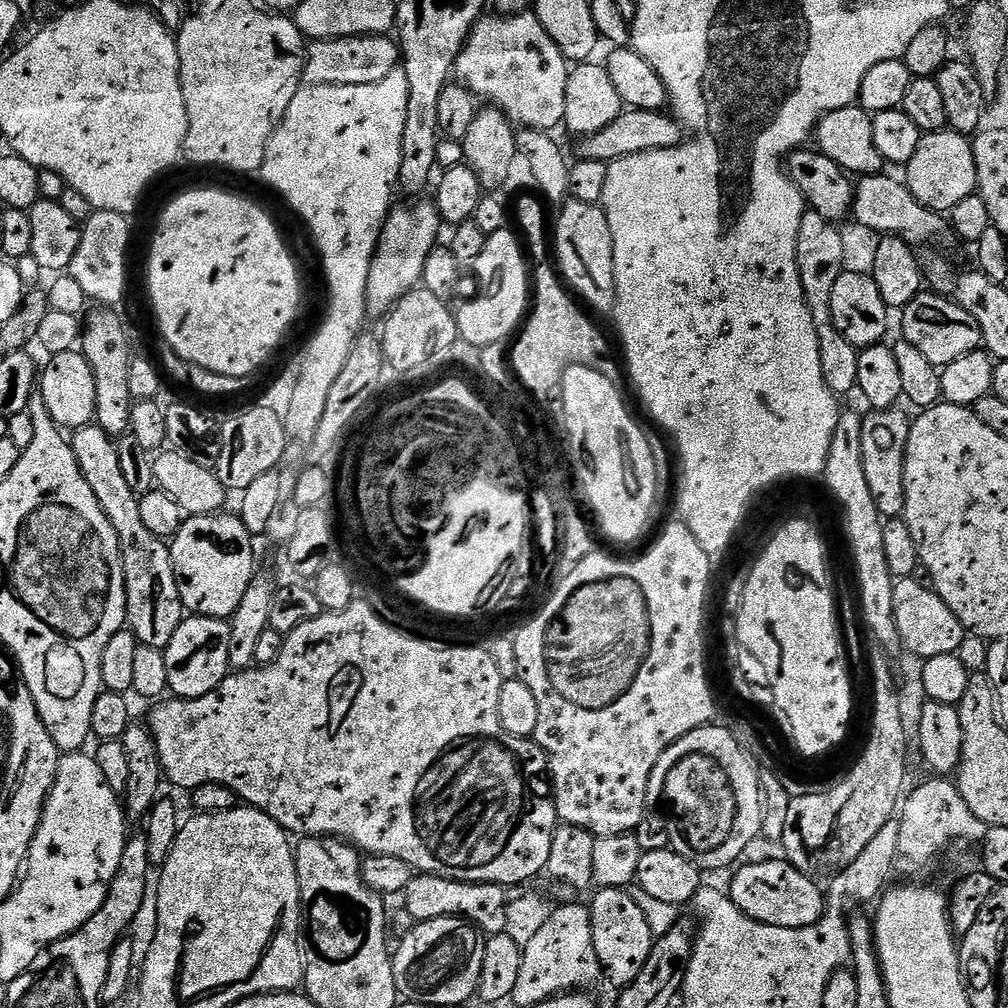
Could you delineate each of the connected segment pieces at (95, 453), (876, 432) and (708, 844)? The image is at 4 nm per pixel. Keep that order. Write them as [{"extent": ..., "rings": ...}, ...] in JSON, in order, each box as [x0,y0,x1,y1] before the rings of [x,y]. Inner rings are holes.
[{"extent":[70,422,186,650],"rings":[[[93,422],[84,428],[75,429],[71,433],[70,443],[74,450],[74,458],[78,458],[78,466],[86,482],[90,482],[90,490],[94,490],[94,498],[98,498],[106,518],[110,518],[120,539],[120,555],[124,557],[127,627],[141,644],[150,644],[154,648],[163,650],[167,648],[170,638],[174,638],[174,630],[178,630],[178,626],[186,619],[186,609],[178,594],[178,582],[174,578],[172,549],[161,537],[150,534],[150,530],[146,530],[146,522],[142,522],[140,497],[134,494],[134,490],[130,490],[126,477],[122,475],[122,458],[117,441],[108,436],[106,430],[102,430],[99,424]]]},{"extent":[862,410,909,518],"rings":[[[872,410],[862,420],[862,470],[866,470],[866,482],[870,485],[870,494],[878,506],[881,517],[896,518],[904,510],[904,455],[908,441],[909,417],[904,417],[900,410]]]},{"extent":[662,750,738,865],"rings":[[[692,750],[684,752],[676,760],[676,764],[670,766],[670,771],[664,774],[662,800],[668,803],[668,812],[672,815],[668,815],[666,820],[670,848],[694,865],[698,858],[724,850],[728,846],[726,840],[730,838],[730,834],[734,834],[736,828],[738,810],[732,810],[734,804],[728,790],[728,786],[732,784],[728,784],[730,778],[722,766],[724,764],[718,764],[712,754]]]}]

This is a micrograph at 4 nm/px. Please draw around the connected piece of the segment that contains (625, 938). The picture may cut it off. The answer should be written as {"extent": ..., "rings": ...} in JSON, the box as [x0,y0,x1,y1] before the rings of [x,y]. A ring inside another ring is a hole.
{"extent":[590,888,654,990],"rings":[[[600,888],[590,901],[594,950],[597,952],[600,971],[617,989],[623,990],[638,974],[654,943],[654,933],[644,911],[638,906],[635,895],[624,888]]]}

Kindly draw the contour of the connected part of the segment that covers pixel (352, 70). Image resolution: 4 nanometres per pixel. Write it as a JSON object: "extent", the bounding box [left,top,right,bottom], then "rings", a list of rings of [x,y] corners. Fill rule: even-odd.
{"extent":[304,35,401,86],"rings":[[[391,35],[343,36],[337,40],[317,40],[306,48],[304,80],[308,84],[326,86],[370,86],[370,82],[382,82],[401,67],[400,45]]]}

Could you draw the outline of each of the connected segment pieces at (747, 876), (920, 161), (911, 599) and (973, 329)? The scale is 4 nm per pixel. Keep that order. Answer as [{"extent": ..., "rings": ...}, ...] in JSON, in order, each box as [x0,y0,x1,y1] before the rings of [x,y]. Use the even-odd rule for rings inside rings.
[{"extent":[730,859,825,928],"rings":[[[779,859],[760,860],[757,864],[741,863],[732,876],[732,888],[730,887],[732,901],[738,906],[738,910],[742,910],[750,918],[770,926],[801,928],[817,924],[824,916],[825,889],[823,887],[820,889],[812,881],[815,879],[809,873],[799,872],[787,859]]]},{"extent":[906,130,977,213],"rings":[[[941,130],[923,133],[918,148],[914,150],[914,158],[910,158],[906,166],[906,172],[910,194],[914,194],[923,208],[929,208],[932,212],[951,213],[952,208],[962,202],[962,198],[977,191],[972,144],[963,132]]]},{"extent":[892,576,966,661],"rings":[[[911,576],[899,577],[892,586],[892,610],[903,651],[920,655],[925,661],[961,651],[966,629],[958,622],[954,610],[942,602],[935,588],[914,582]]]},{"extent":[900,290,981,366],"rings":[[[932,290],[921,291],[902,309],[900,324],[904,327],[903,339],[915,346],[929,362],[943,366],[962,358],[962,354],[970,354],[981,347],[980,327],[974,322],[962,306],[944,294]]]}]

